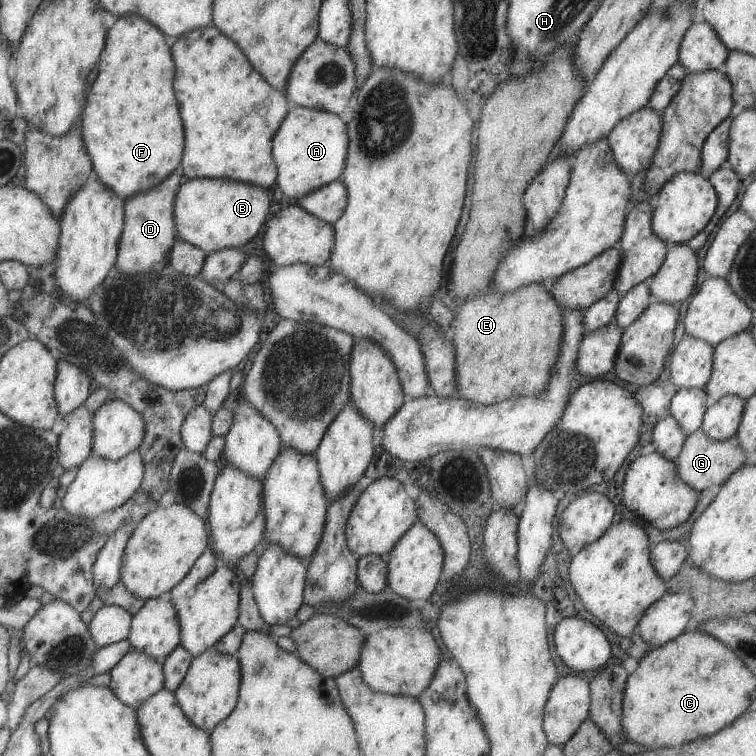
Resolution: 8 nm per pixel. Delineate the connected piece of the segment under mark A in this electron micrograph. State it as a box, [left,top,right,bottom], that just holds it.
[272,104,347,200]

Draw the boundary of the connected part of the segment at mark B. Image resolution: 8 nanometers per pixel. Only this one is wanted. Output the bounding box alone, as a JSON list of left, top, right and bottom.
[173,178,271,255]

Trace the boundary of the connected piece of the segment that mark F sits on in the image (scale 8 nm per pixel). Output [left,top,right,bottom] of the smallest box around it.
[79,14,183,201]

